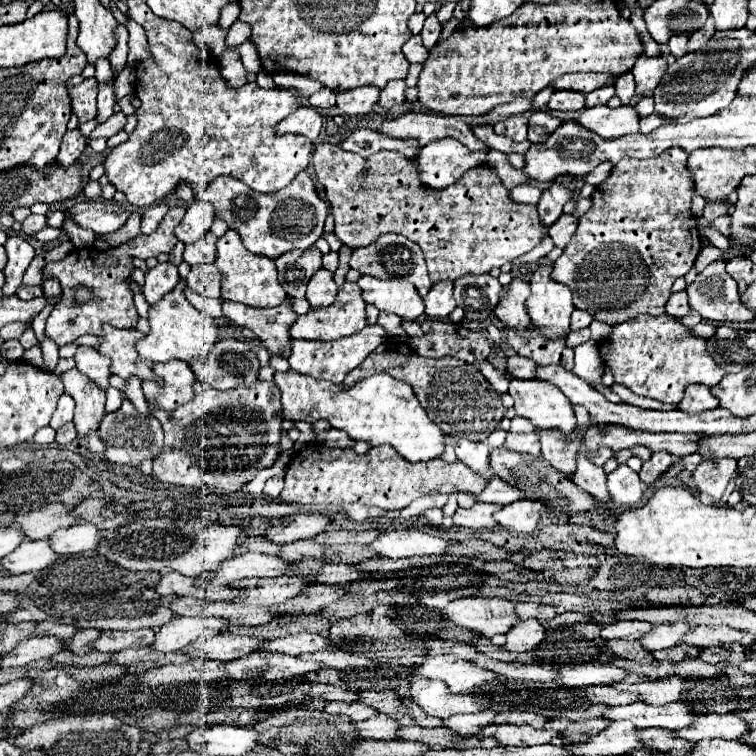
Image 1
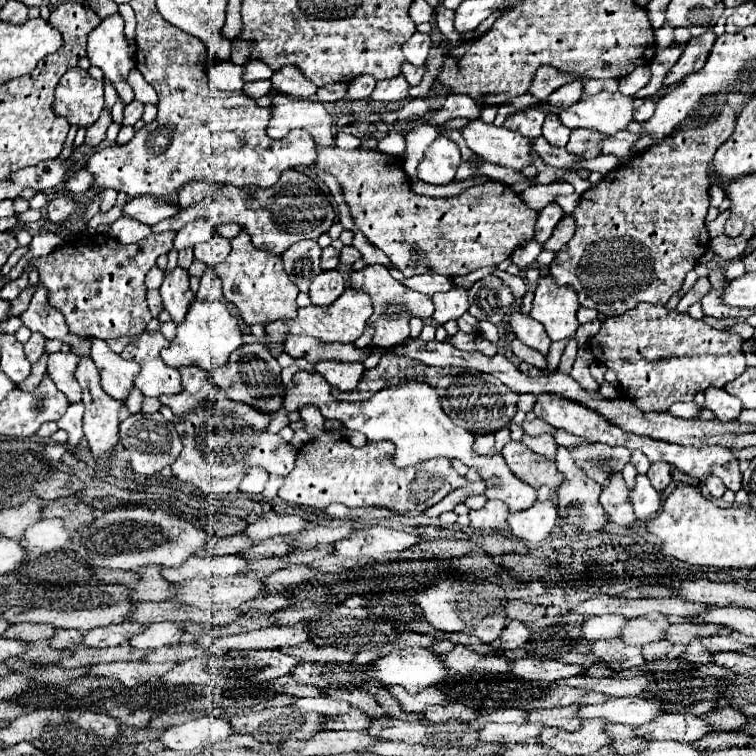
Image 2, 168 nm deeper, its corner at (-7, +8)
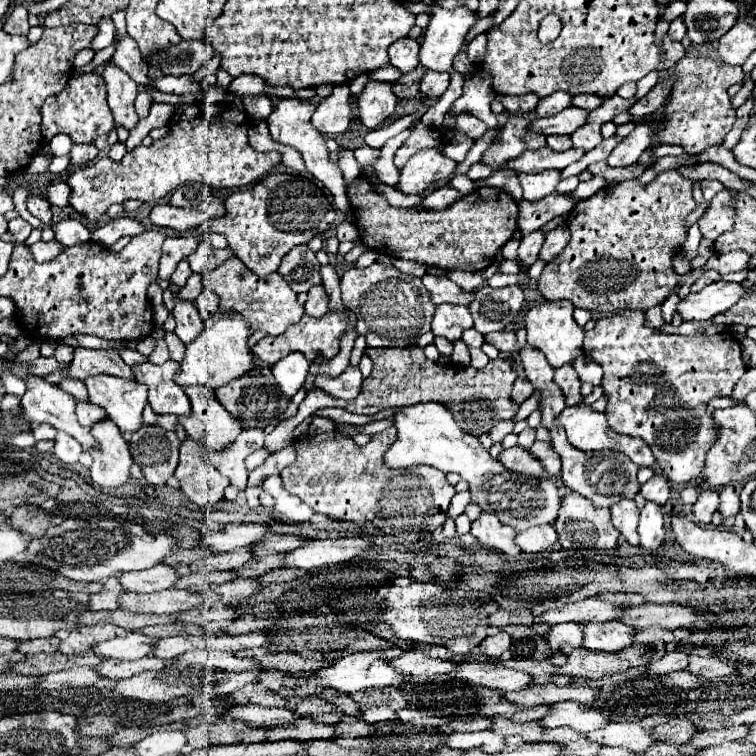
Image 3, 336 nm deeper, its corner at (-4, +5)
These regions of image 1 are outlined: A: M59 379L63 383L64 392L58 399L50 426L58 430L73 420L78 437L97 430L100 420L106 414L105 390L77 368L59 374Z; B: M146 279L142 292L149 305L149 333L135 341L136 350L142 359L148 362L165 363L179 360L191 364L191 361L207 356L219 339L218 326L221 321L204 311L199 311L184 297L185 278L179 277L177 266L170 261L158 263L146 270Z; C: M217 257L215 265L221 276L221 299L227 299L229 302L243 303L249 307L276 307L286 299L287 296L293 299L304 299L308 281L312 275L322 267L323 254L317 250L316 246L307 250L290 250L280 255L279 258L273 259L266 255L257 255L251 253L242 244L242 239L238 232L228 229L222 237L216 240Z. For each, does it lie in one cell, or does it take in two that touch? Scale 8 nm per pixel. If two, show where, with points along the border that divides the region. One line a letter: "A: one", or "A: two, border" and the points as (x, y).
A: two, border (64, 392), (71, 397), (74, 403), (73, 419)
B: two, border (181, 278), (169, 291), (150, 305)
C: two, border (275, 260), (276, 278), (287, 295)

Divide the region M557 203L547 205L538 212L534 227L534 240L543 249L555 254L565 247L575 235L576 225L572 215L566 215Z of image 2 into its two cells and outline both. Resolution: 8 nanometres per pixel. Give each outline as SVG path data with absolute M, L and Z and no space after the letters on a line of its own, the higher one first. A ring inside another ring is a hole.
M557 203L547 205L541 212L538 212L534 227L534 240L539 244L544 244L553 231L557 223L564 216L564 210Z
M564 214L563 218L560 219L557 226L551 234L551 237L542 244L543 249L553 251L555 254L565 247L569 240L575 235L576 225L572 215Z

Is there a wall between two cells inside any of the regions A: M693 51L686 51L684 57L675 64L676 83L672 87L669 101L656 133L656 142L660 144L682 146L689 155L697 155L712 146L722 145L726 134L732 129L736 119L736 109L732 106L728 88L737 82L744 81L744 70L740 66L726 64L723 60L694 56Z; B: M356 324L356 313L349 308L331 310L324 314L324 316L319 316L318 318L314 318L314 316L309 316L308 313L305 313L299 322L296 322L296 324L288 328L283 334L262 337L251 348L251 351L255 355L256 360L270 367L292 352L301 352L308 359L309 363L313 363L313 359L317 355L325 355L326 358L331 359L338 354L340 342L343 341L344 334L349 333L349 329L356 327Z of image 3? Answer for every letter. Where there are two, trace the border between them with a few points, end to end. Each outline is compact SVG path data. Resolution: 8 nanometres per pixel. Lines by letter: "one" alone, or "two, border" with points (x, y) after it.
A: one
B: one

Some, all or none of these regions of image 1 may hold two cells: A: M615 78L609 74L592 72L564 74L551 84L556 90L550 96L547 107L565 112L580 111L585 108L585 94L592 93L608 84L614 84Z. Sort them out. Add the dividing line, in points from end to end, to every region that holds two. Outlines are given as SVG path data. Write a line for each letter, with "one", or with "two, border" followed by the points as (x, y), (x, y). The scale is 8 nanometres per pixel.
A: two, border (556, 90), (570, 89), (584, 94)

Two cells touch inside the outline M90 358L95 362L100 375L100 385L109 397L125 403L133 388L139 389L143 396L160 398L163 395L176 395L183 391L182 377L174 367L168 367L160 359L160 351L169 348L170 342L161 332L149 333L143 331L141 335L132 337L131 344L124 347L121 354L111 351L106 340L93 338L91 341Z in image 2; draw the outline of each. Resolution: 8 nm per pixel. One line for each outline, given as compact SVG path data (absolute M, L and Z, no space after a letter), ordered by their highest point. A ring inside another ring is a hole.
M146 330L141 335L132 337L131 344L124 347L121 357L140 365L134 388L139 389L143 396L160 398L183 391L179 371L174 367L168 367L160 359L160 351L169 347L170 342L161 332L149 333Z
M93 338L90 358L95 362L100 375L100 385L109 397L125 403L134 388L140 365L123 359L121 354L111 351L106 340Z

